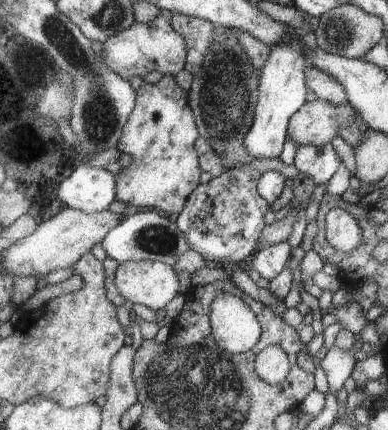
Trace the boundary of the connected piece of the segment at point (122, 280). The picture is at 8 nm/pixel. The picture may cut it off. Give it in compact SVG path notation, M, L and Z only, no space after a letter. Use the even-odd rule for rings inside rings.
M122 262L115 272L115 281L126 299L154 311L164 309L178 293L183 293L176 269L162 262Z

